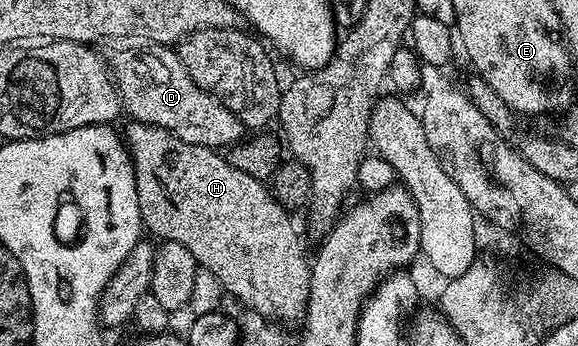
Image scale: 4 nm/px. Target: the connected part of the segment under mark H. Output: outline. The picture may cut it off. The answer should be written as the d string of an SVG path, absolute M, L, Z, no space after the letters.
M127 122L126 131L124 130L124 142L128 150L130 150L130 160L134 163L134 176L136 177L136 193L140 201L140 213L142 214L142 225L147 232L150 231L154 235L159 235L159 240L169 241L171 243L179 243L184 245L184 249L188 249L188 253L192 253L192 257L198 262L199 268L203 271L210 271L218 278L218 284L221 285L223 292L227 296L230 295L234 299L239 299L246 307L251 307L258 315L263 315L263 320L277 321L282 325L290 325L286 323L294 323L305 320L306 306L310 300L310 265L311 260L306 259L306 251L302 248L302 239L298 236L298 231L294 228L294 223L290 220L291 212L285 207L281 207L274 200L274 192L263 180L243 173L241 169L236 169L236 165L232 165L227 161L225 154L219 153L213 147L205 147L204 145L192 145L188 141L180 141L180 137L176 137L176 133L172 133L163 127L156 125L148 125L147 123Z

